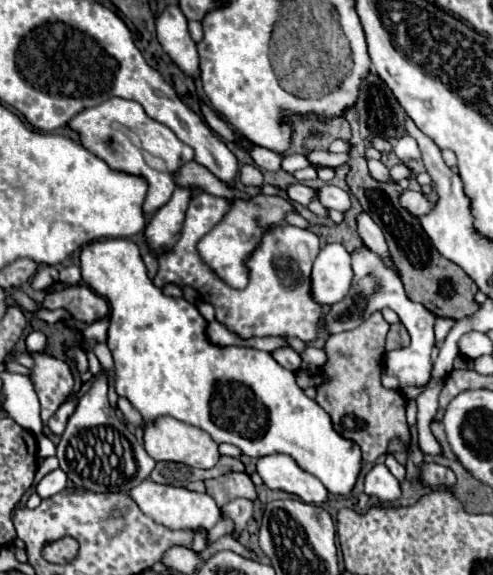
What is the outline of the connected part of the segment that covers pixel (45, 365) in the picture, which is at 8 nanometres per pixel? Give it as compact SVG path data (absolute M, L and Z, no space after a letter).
M31 354L35 360L35 368L31 370L31 382L41 402L41 420L43 432L51 434L47 422L51 414L65 402L75 386L75 376L71 370L71 362L47 354Z

